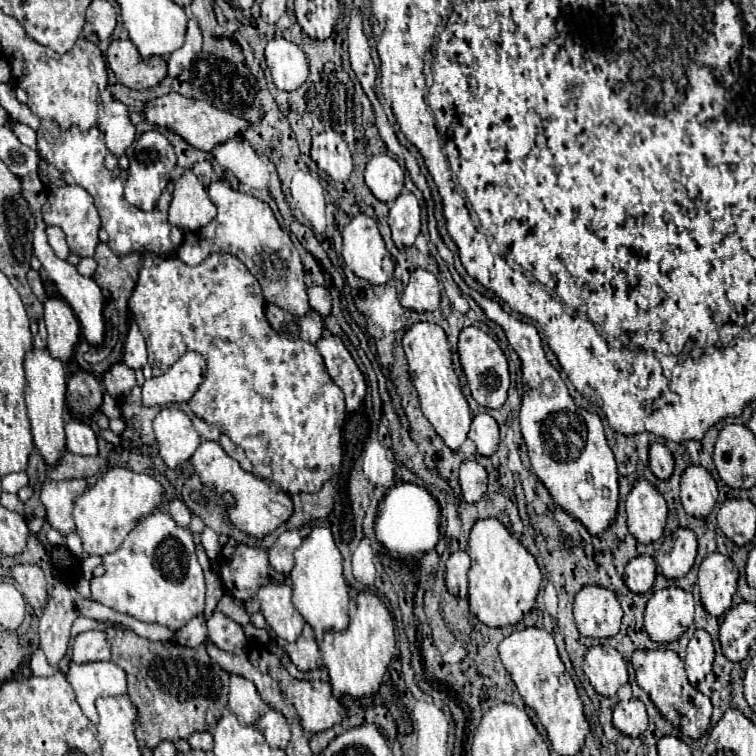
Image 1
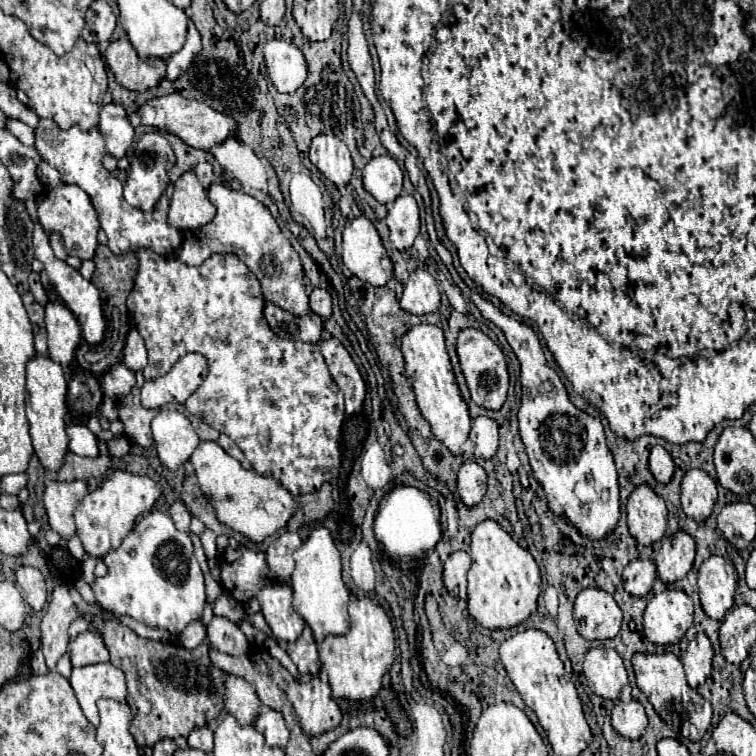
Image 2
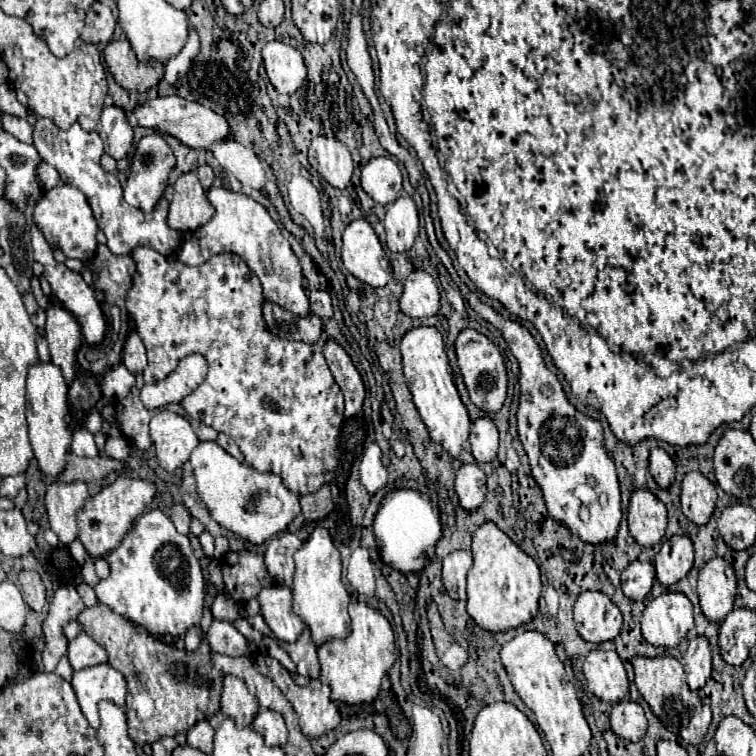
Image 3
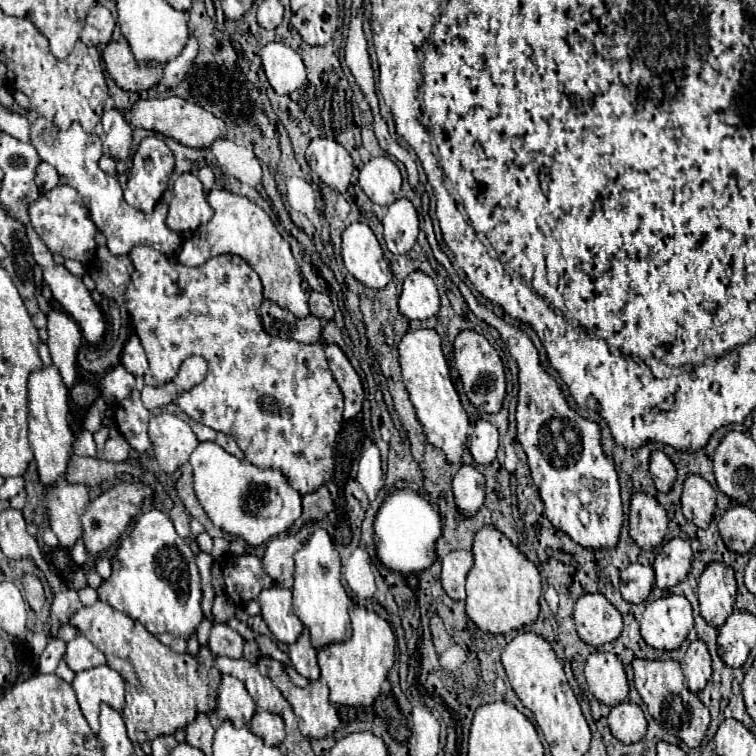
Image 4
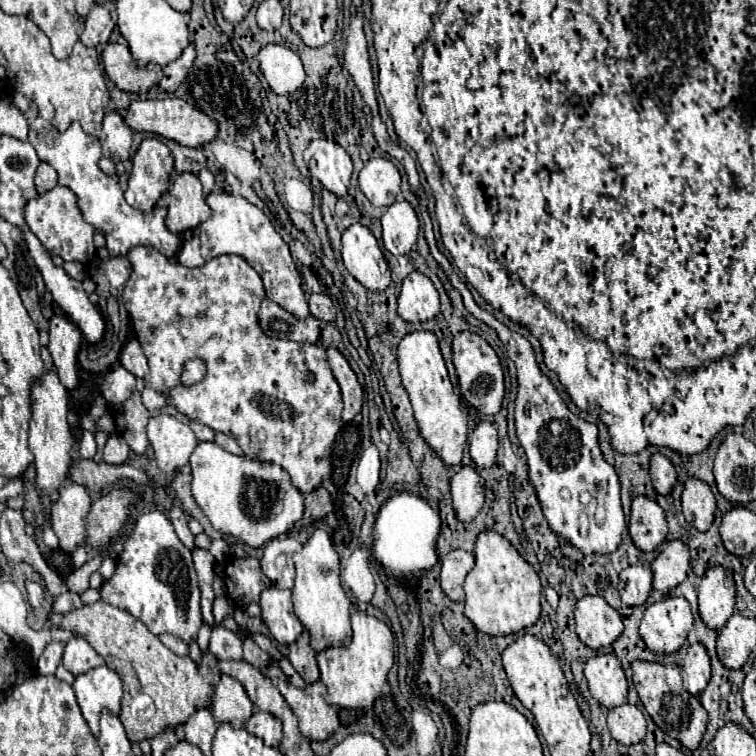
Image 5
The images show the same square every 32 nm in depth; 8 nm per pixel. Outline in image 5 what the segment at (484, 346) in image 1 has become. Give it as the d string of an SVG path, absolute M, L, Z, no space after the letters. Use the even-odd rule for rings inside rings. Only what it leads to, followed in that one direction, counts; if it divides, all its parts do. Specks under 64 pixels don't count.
M460 332L456 334L452 342L452 358L454 358L454 368L458 372L458 382L460 382L460 392L462 396L482 414L496 414L502 406L504 398L504 374L500 366L500 358L496 356L494 348L478 334L474 332Z

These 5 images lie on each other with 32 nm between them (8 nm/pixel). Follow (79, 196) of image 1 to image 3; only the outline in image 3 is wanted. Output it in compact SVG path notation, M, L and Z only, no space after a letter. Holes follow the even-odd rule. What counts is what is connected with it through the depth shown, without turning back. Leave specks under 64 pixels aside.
M64 184L64 186L56 186L48 190L34 208L34 222L44 234L48 234L48 242L60 246L68 258L78 258L82 262L92 260L98 246L96 242L98 222L94 218L94 212L86 196L76 186Z

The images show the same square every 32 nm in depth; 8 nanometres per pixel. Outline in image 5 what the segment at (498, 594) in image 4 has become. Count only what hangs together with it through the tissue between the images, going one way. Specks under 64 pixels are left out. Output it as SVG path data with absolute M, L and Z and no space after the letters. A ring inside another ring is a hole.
M484 530L476 538L474 546L476 564L468 572L464 582L466 608L464 614L472 624L492 636L504 636L510 632L520 632L540 618L540 596L542 584L538 572L530 562L526 562L518 550L498 532Z

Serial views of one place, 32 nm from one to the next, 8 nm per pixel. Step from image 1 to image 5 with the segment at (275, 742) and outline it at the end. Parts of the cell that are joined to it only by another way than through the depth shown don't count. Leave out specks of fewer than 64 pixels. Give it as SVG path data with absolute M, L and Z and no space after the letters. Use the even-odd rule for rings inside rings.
M256 710L252 714L252 718L246 724L246 730L256 734L258 738L262 738L264 744L268 744L268 746L278 746L284 736L282 722L274 714L262 712L262 710Z

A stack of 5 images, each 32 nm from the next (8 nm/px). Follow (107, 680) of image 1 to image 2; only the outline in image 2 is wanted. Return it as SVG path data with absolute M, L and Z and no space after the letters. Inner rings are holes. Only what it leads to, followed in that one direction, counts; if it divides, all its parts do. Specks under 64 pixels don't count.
M110 662L72 668L68 680L76 692L84 716L94 726L98 726L98 708L96 708L98 698L124 700L128 694L124 672Z

